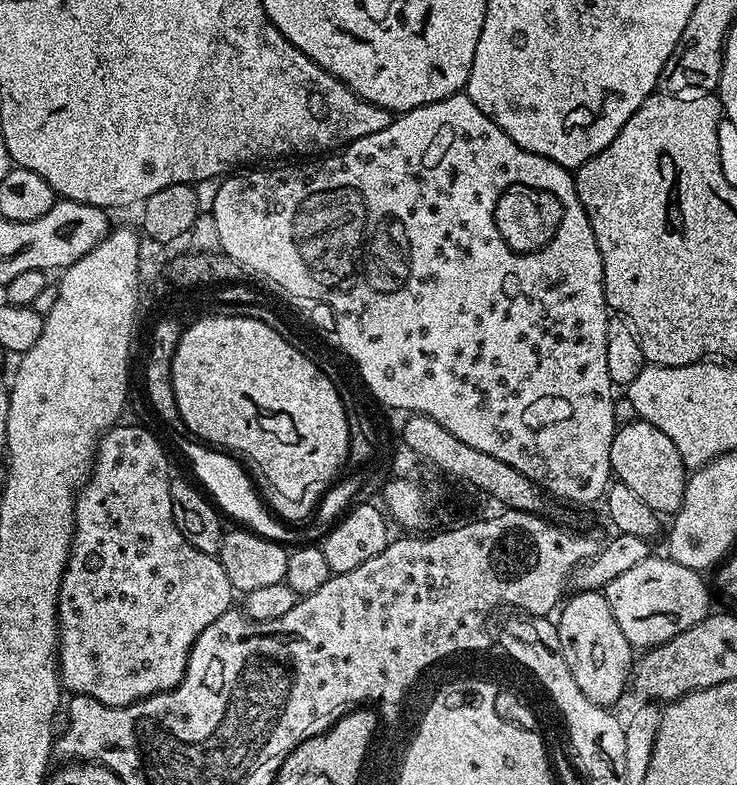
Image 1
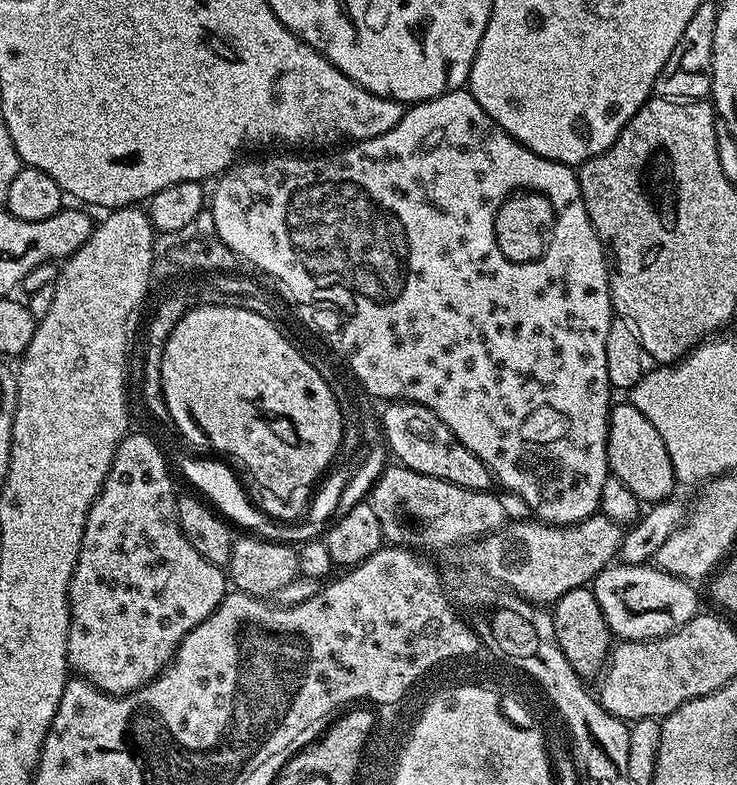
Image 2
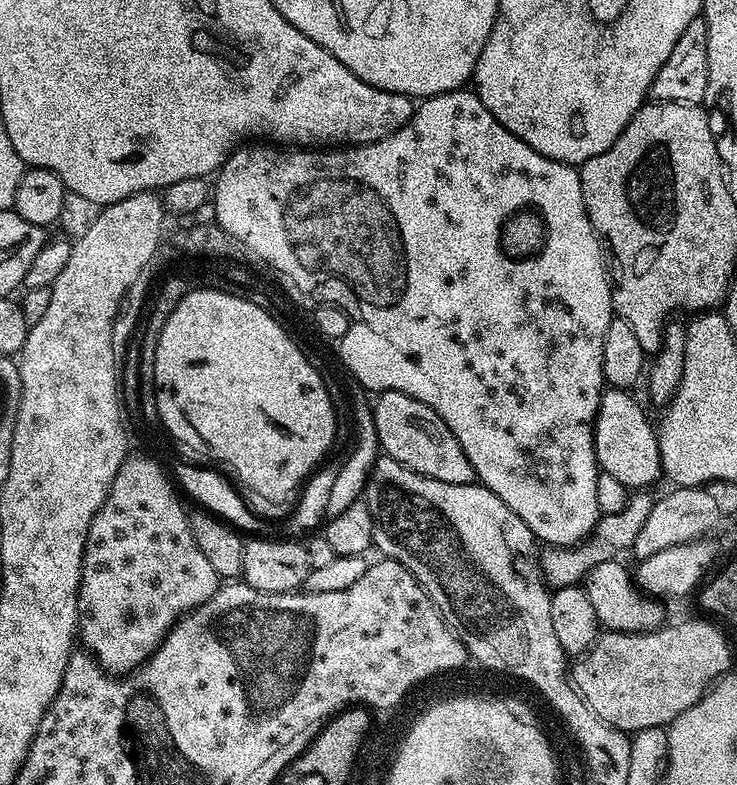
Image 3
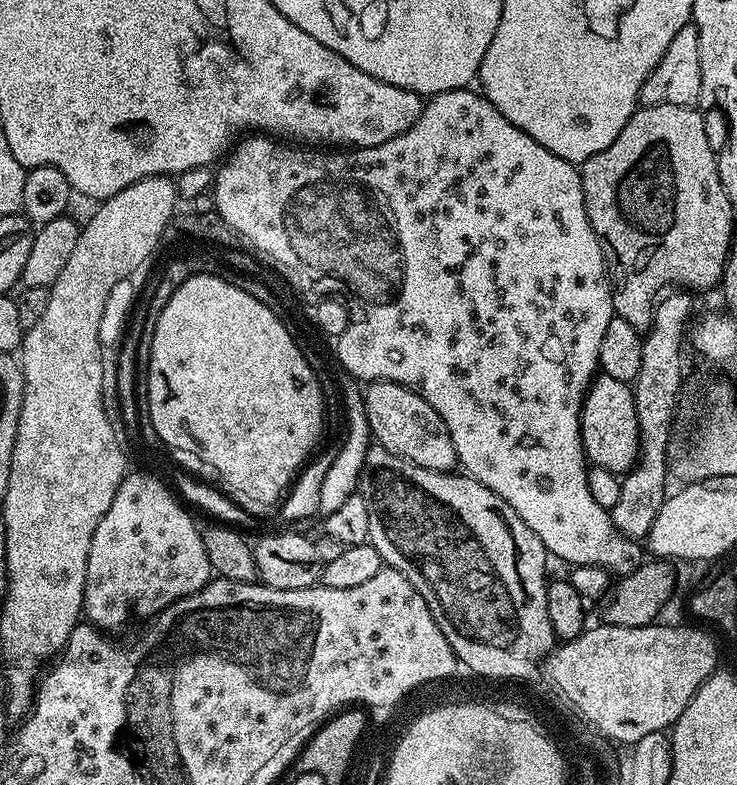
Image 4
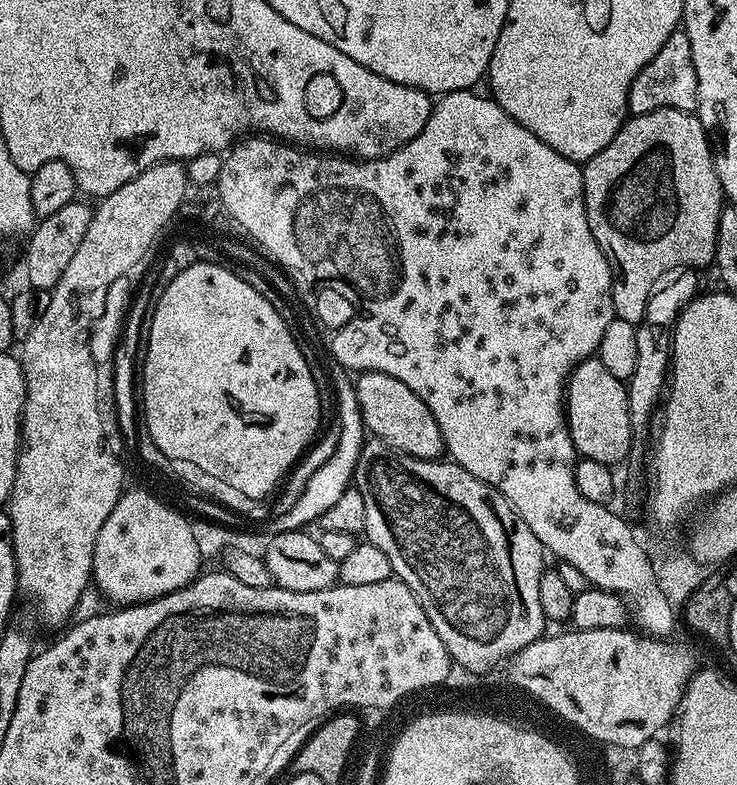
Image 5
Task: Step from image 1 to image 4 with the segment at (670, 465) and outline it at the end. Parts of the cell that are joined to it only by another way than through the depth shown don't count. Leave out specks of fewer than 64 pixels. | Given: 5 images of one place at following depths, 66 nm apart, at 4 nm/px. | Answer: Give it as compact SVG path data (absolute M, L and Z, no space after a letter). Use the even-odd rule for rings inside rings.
M597 375L584 396L584 409L580 412L580 433L585 457L595 467L617 474L631 472L636 455L640 453L638 414L632 397L632 385L618 382L618 378Z

